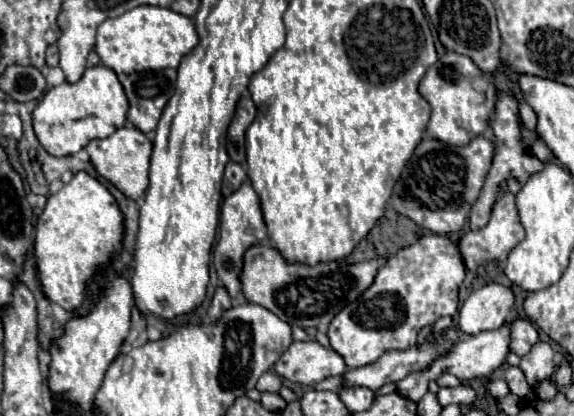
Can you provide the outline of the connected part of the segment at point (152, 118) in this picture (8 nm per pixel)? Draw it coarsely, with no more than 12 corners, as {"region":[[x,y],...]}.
{"region":[[176,70],[118,76],[144,134],[174,96]]}

